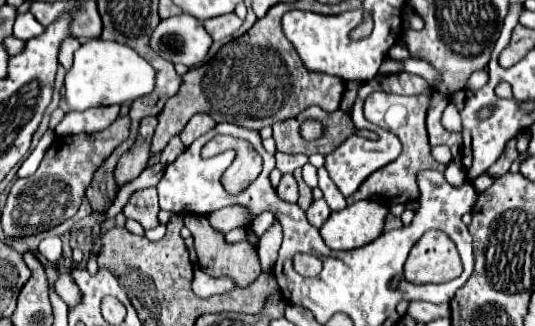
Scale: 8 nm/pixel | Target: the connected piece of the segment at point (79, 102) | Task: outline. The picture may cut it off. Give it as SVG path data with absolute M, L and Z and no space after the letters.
M95 38L81 44L81 48L75 52L73 68L65 76L65 88L67 88L67 94L65 94L67 102L75 112L95 108L95 106L133 102L153 92L155 70L147 60L143 60L129 46Z

